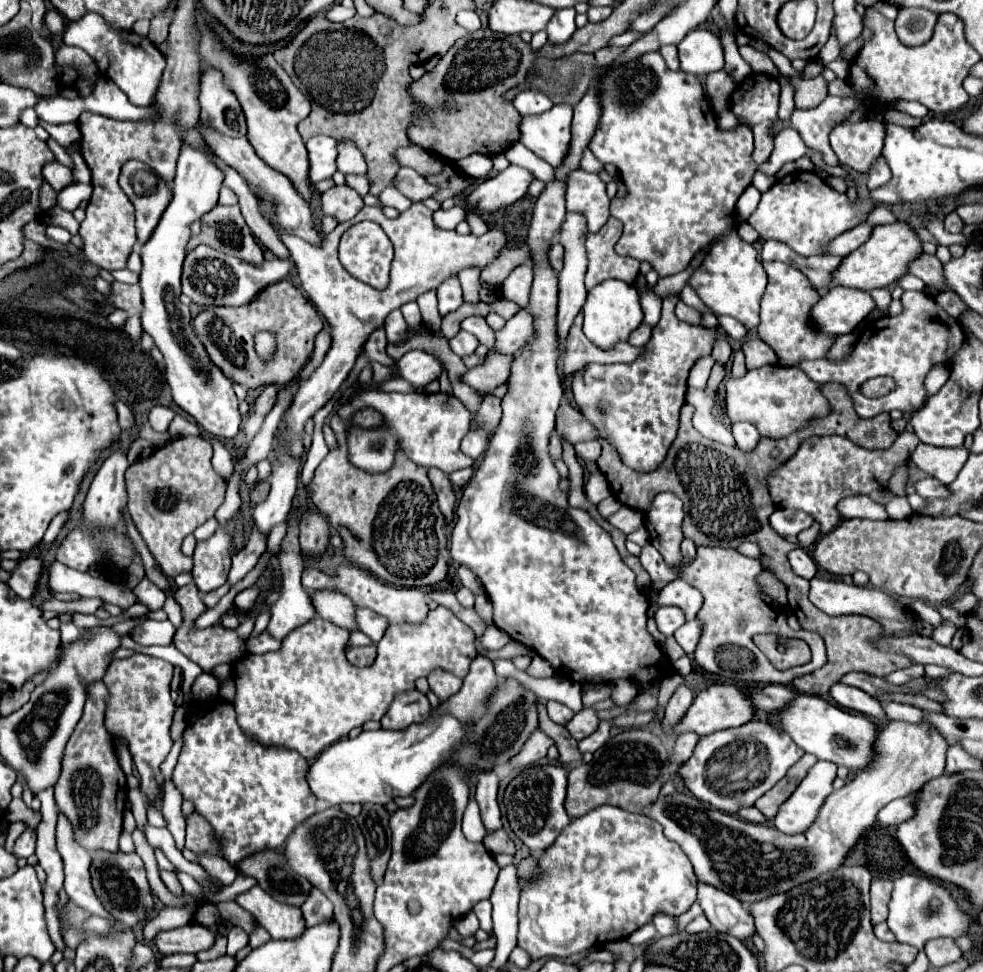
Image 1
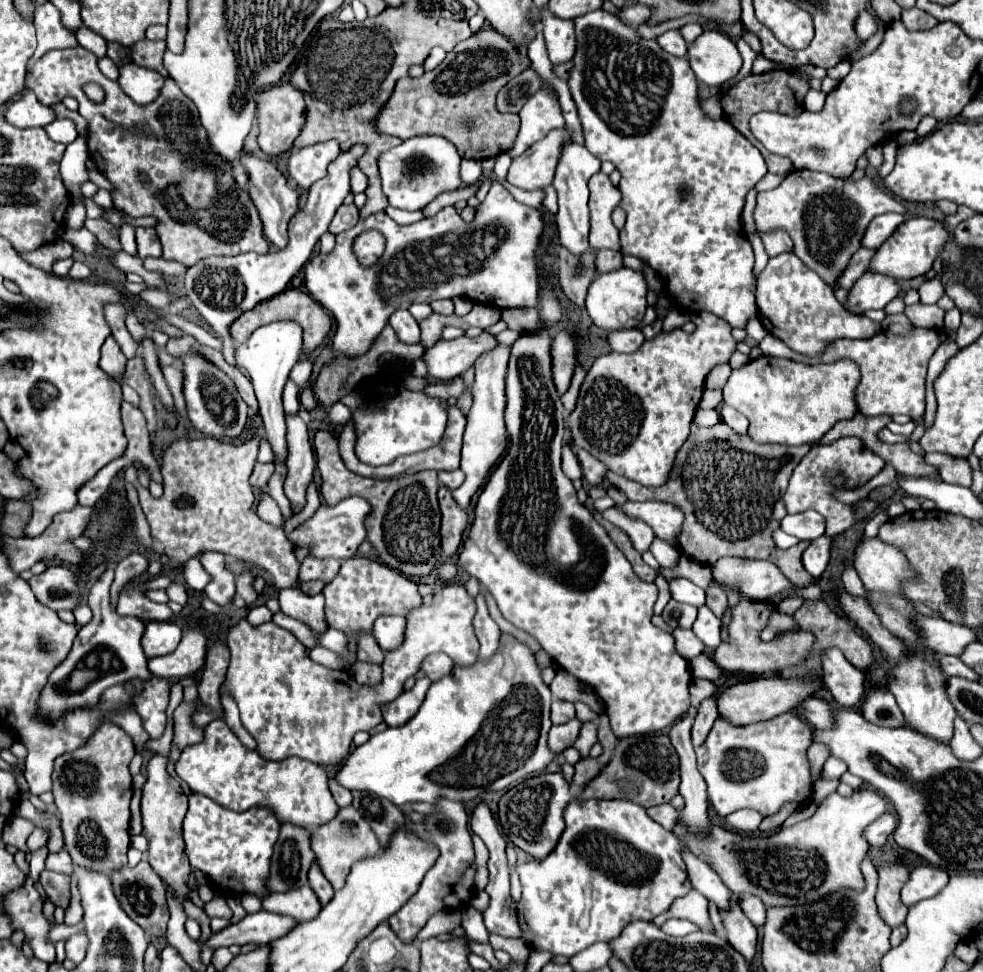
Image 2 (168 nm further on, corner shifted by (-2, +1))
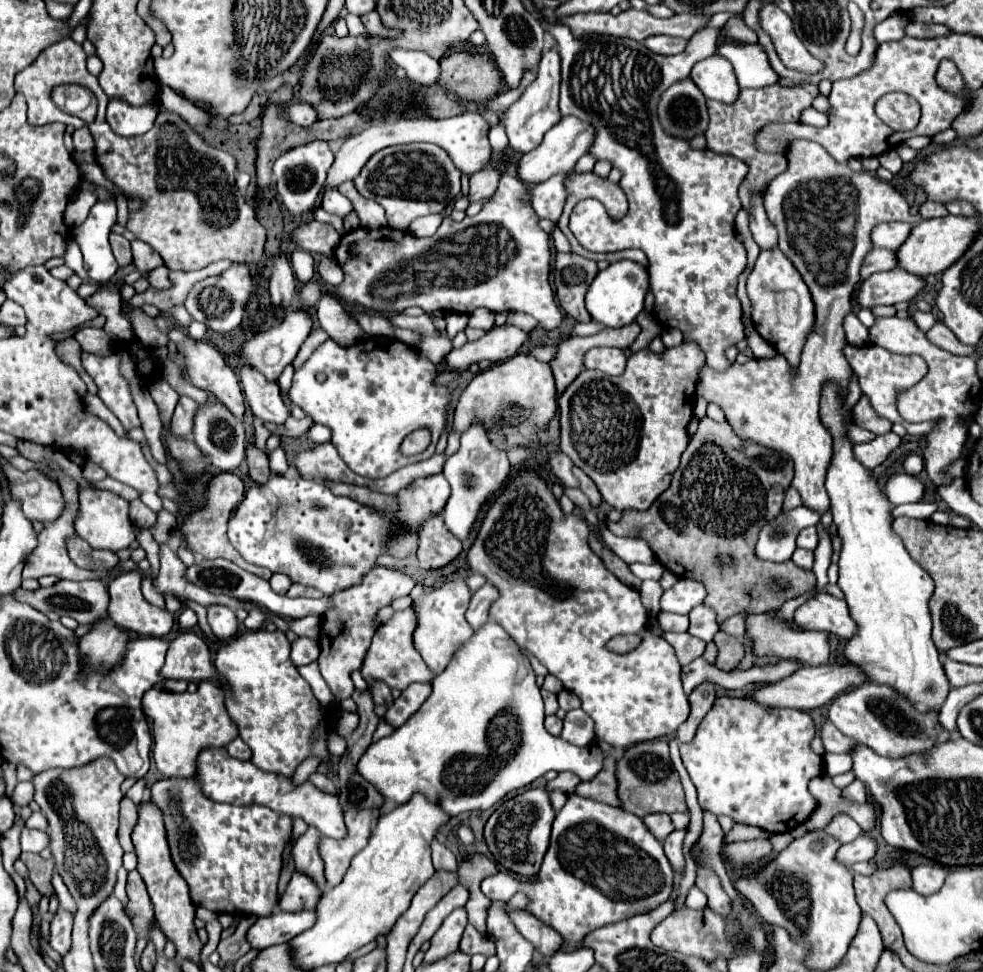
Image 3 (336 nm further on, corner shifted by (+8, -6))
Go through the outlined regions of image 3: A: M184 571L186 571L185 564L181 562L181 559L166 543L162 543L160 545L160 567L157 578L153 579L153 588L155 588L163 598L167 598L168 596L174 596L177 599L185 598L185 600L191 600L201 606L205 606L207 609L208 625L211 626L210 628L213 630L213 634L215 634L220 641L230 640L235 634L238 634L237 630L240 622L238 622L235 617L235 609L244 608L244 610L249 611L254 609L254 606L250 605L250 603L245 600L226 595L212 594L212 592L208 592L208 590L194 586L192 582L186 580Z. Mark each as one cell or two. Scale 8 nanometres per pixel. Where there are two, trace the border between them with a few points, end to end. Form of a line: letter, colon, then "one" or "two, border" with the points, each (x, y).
A: two, border (205, 606), (211, 603), (220, 603), (233, 611)

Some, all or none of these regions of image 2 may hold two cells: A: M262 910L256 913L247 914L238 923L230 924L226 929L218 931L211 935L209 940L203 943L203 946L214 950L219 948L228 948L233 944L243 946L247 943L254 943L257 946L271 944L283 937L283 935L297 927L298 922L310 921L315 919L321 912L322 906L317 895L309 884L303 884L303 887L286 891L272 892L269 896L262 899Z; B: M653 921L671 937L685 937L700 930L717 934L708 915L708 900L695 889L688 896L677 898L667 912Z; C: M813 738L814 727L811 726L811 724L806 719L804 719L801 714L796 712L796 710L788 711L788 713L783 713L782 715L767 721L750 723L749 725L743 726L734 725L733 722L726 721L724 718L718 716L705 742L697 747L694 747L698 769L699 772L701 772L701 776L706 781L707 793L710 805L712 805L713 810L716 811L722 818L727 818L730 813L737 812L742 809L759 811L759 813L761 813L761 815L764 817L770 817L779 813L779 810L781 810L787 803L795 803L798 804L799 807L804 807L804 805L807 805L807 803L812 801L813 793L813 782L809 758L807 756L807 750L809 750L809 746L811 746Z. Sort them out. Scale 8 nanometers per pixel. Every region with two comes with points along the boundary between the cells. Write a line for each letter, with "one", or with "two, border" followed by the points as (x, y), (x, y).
A: two, border (262, 910), (293, 916), (298, 921)
B: two, border (659, 927), (668, 918), (684, 918), (694, 922), (700, 929)
C: one

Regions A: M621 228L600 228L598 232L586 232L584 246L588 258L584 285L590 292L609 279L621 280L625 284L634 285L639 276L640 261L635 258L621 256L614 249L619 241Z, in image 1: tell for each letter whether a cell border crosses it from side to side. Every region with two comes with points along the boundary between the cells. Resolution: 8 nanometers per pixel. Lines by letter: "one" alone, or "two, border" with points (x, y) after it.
A: one

